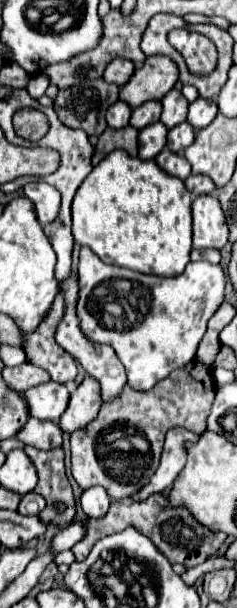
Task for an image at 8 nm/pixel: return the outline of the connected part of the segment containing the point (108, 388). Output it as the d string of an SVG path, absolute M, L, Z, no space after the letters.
M70 276L68 280L62 282L62 288L64 288L64 294L68 298L68 314L64 314L64 320L60 322L60 328L58 328L58 334L56 334L56 340L60 344L64 344L64 350L68 350L78 362L80 366L88 372L88 376L96 378L100 382L100 388L102 388L102 400L104 402L112 402L116 398L120 398L122 390L124 390L124 384L126 384L126 372L124 368L120 366L120 360L116 358L114 350L106 344L96 344L96 342L90 342L88 338L82 336L80 332L80 326L78 326L78 318L76 318L76 298L78 298L78 280L74 276Z

